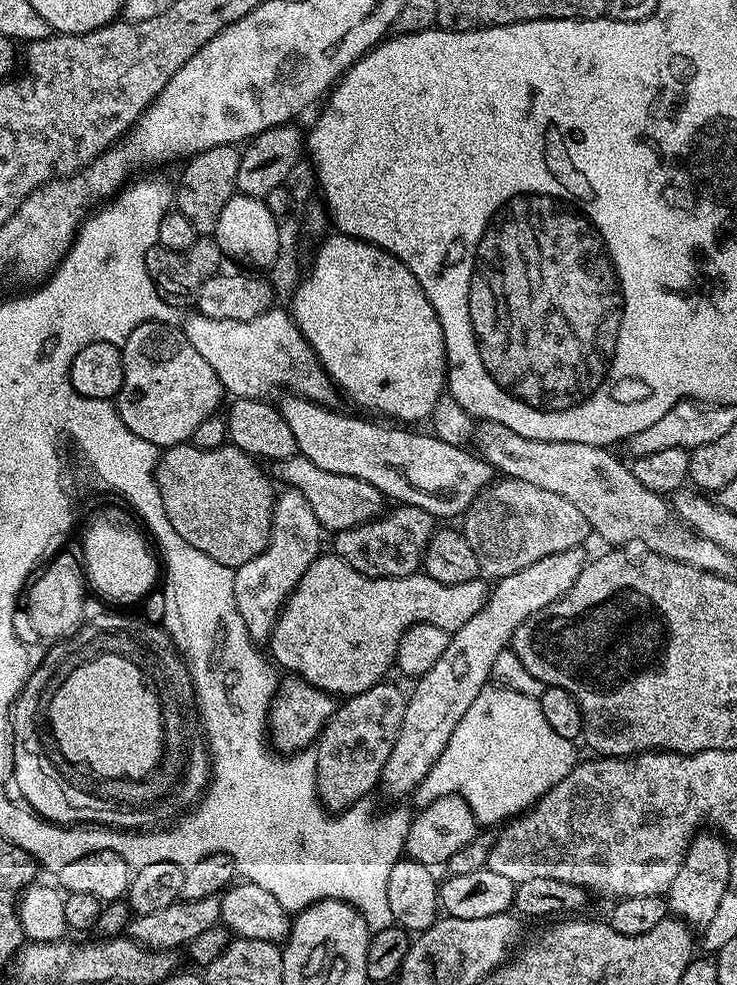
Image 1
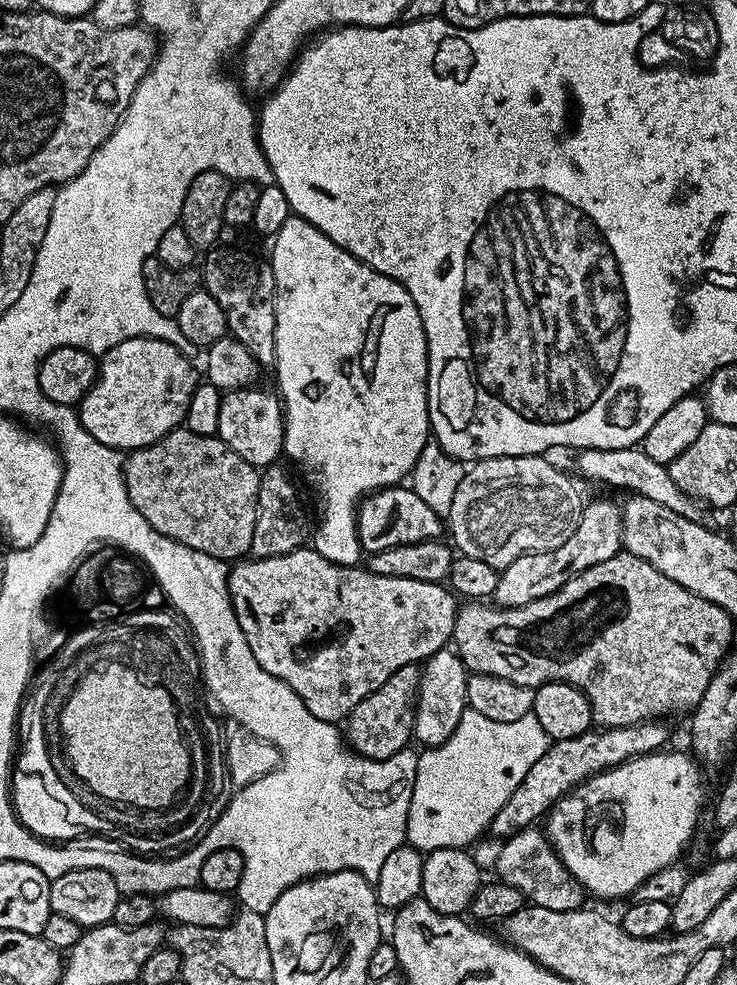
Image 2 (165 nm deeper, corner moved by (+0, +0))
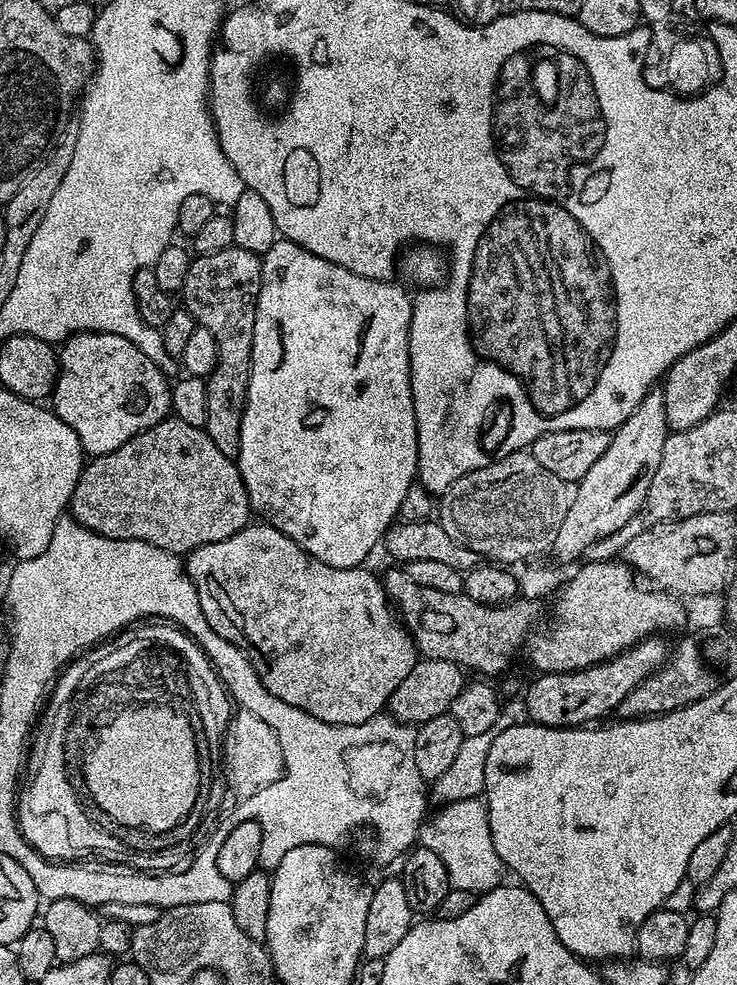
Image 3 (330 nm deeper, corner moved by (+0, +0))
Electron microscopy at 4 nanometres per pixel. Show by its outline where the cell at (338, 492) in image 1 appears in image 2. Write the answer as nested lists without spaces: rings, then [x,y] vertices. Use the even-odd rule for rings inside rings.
[[[410,486],[379,488],[364,497],[356,510],[356,533],[365,553],[385,552],[398,546],[410,546],[427,540],[440,540],[442,518],[414,494]]]

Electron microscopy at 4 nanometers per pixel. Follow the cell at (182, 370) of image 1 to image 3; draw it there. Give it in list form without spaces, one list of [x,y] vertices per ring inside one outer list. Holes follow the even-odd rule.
[[[78,332],[59,345],[60,373],[50,407],[74,434],[89,457],[110,454],[130,438],[169,419],[172,389],[167,376],[124,336],[105,332]]]

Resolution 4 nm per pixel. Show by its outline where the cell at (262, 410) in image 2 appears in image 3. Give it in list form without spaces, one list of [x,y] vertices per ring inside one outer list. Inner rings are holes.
[[[238,247],[218,250],[218,254],[197,255],[182,289],[182,304],[199,327],[210,330],[216,343],[216,365],[206,378],[206,426],[204,431],[222,450],[235,457],[240,449],[240,427],[248,393],[248,379],[254,346],[256,299],[260,293],[261,257]]]

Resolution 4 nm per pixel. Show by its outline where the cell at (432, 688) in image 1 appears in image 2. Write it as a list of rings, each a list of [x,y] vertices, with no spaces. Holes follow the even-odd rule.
[[[612,500],[585,503],[578,530],[574,530],[574,534],[570,534],[570,538],[562,542],[558,550],[531,552],[518,558],[518,562],[510,562],[510,566],[500,572],[498,586],[491,599],[499,607],[513,608],[526,606],[526,602],[534,602],[538,598],[546,598],[576,573],[585,572],[590,566],[598,566],[598,562],[606,562],[606,558],[614,558],[614,554],[621,551],[623,534],[622,508],[619,503],[615,504]]]

